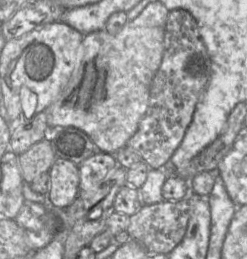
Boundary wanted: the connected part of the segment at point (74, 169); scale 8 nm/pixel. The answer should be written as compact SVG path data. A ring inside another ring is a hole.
M56 158L52 164L49 175L51 186L48 200L53 208L65 208L79 196L80 173L79 165L74 162Z

